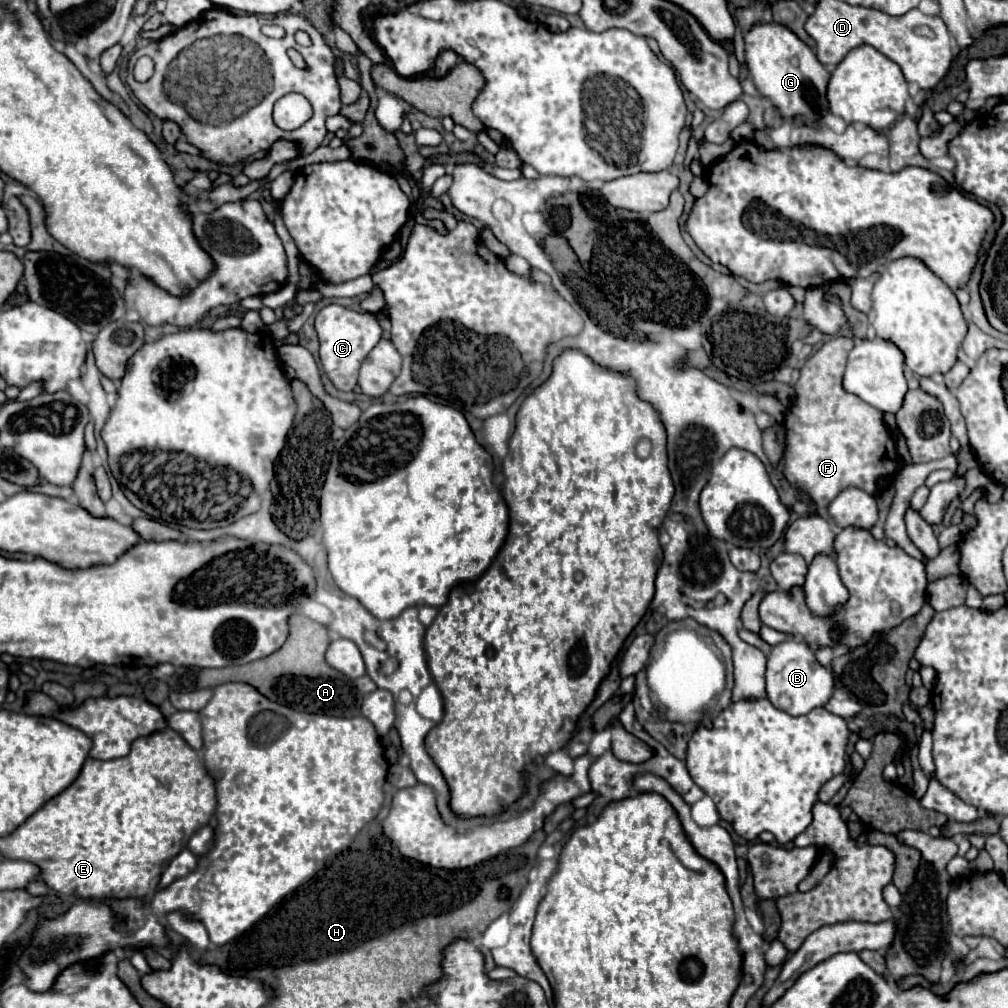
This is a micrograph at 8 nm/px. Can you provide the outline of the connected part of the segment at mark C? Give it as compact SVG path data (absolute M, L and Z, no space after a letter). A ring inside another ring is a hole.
M327 305L317 313L315 329L317 329L319 341L321 341L319 357L321 357L325 375L331 379L331 383L337 389L353 391L353 387L357 385L359 365L381 339L381 327L379 327L377 317L371 313L357 313L353 309L341 307L341 305Z

